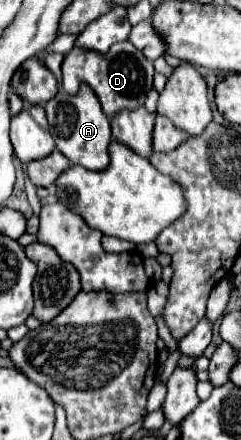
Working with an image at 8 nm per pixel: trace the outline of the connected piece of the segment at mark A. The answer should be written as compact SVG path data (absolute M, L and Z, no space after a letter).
M80 85L76 95L60 91L46 105L46 115L50 123L50 133L56 141L56 147L76 165L82 165L92 171L102 171L108 167L108 143L110 143L110 121L104 115L100 101L88 85Z

